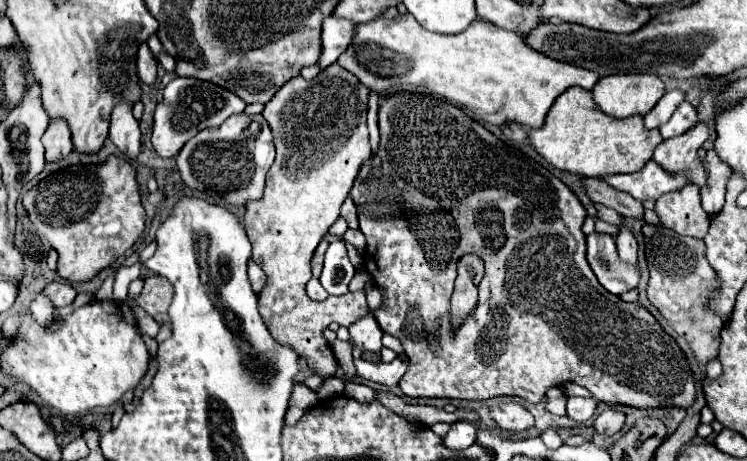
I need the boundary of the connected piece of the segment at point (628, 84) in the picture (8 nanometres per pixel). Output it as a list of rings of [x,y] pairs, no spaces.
[[[610,75],[610,77],[602,77],[594,85],[592,95],[594,95],[594,101],[598,103],[598,107],[604,109],[604,113],[624,119],[624,117],[630,117],[636,113],[646,115],[658,103],[658,99],[664,95],[664,83],[656,75]]]

